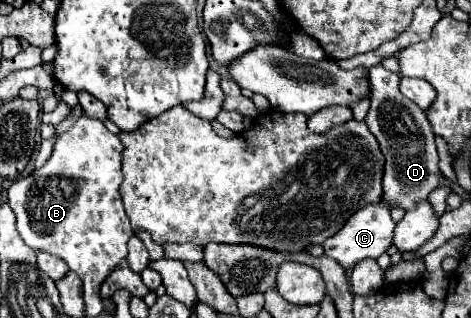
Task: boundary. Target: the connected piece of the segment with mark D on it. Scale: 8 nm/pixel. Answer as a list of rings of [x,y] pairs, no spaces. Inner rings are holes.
[[[371,67],[369,69],[369,111],[365,117],[365,123],[369,127],[369,131],[375,135],[379,149],[385,157],[385,167],[383,167],[383,195],[381,195],[381,203],[387,205],[387,209],[399,207],[403,211],[411,211],[417,207],[419,201],[425,201],[427,195],[437,189],[437,187],[449,187],[449,179],[443,177],[443,173],[439,171],[439,153],[435,147],[435,135],[429,127],[429,121],[425,117],[425,113],[415,105],[409,103],[409,99],[405,99],[399,91],[399,75],[391,73],[387,69],[379,67]]]

